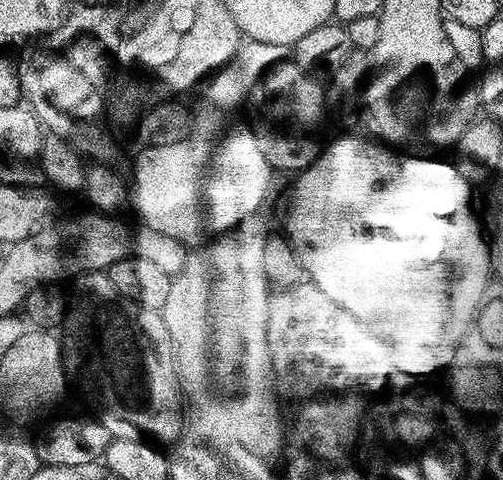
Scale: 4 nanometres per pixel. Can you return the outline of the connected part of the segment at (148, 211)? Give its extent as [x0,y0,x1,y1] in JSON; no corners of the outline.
[132,40,287,247]

